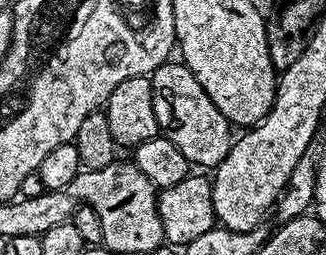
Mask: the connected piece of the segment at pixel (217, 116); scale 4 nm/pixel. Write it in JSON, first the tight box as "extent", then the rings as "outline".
{"extent":[149,60,232,168],"outline":[[[181,60],[163,62],[149,75],[149,80],[152,88],[152,108],[156,112],[156,124],[161,137],[172,140],[172,144],[176,144],[180,152],[184,152],[191,167],[217,168],[230,151],[232,123],[222,115],[220,108],[216,108],[216,104],[212,104],[208,92],[200,88],[200,80],[192,76],[186,63]]]}

